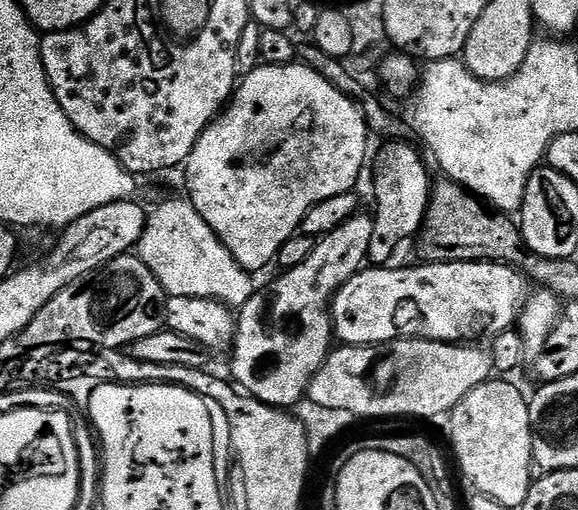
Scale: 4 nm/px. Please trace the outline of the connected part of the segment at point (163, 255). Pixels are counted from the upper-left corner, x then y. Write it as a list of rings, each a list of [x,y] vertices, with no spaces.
[[[187,198],[168,199],[149,210],[147,217],[138,254],[146,269],[158,277],[165,295],[217,299],[233,309],[242,308],[250,301],[253,276],[234,261],[230,249],[222,245],[214,229],[202,221],[202,213]]]

